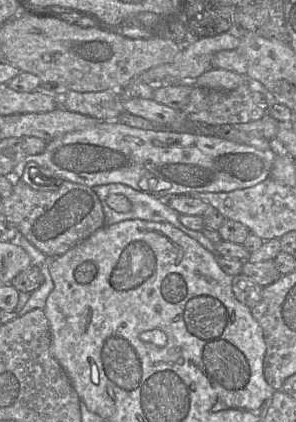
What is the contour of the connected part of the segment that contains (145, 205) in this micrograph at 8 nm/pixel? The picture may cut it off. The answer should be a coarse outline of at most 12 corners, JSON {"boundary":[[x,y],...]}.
{"boundary":[[120,183],[92,188],[101,203],[125,196],[132,219],[167,222],[210,252],[216,247],[202,233],[185,227],[179,213],[156,196]]}

